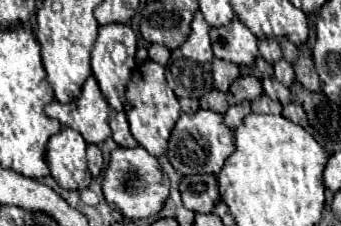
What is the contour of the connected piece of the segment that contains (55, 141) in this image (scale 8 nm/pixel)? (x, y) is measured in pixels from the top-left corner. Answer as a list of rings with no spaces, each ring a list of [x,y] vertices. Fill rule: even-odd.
[[[61,128],[47,142],[47,164],[51,176],[65,190],[83,190],[91,182],[85,160],[85,140],[73,128]]]

